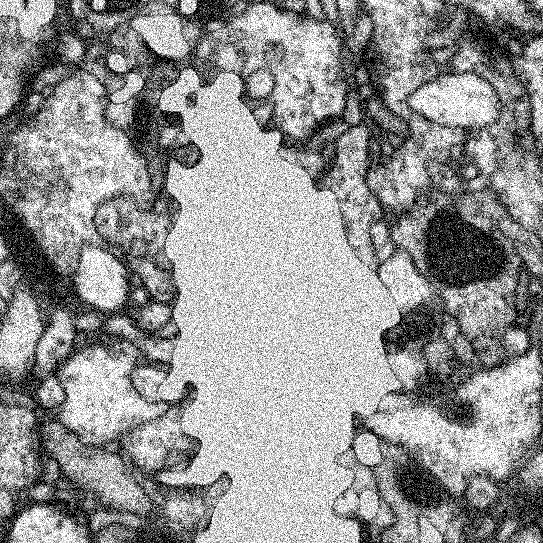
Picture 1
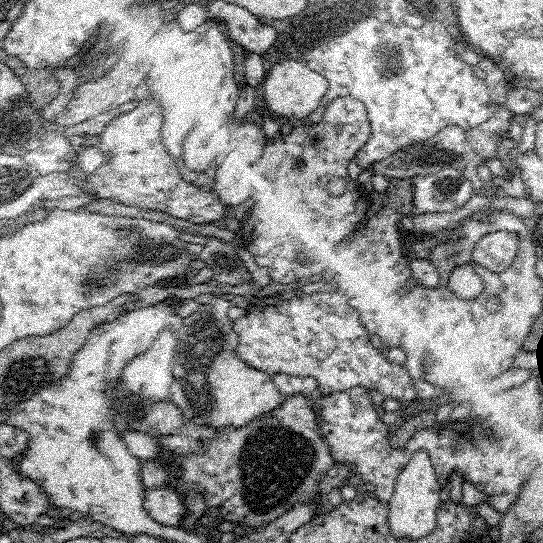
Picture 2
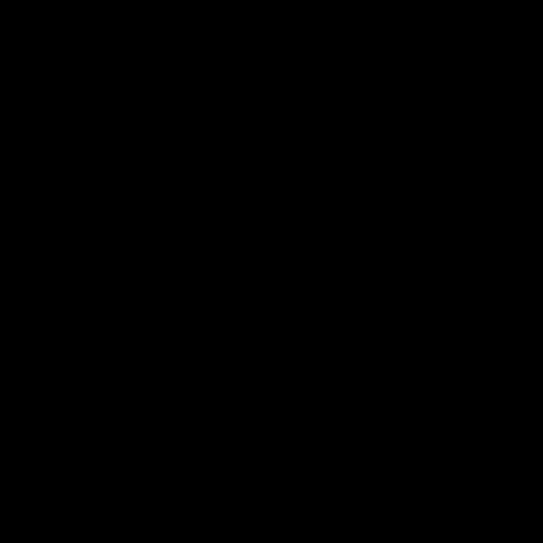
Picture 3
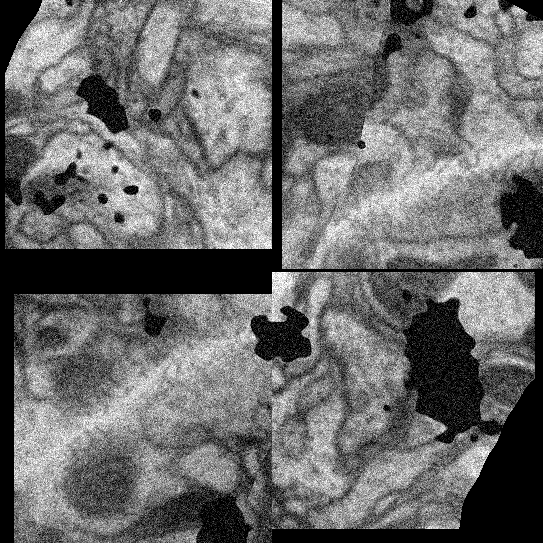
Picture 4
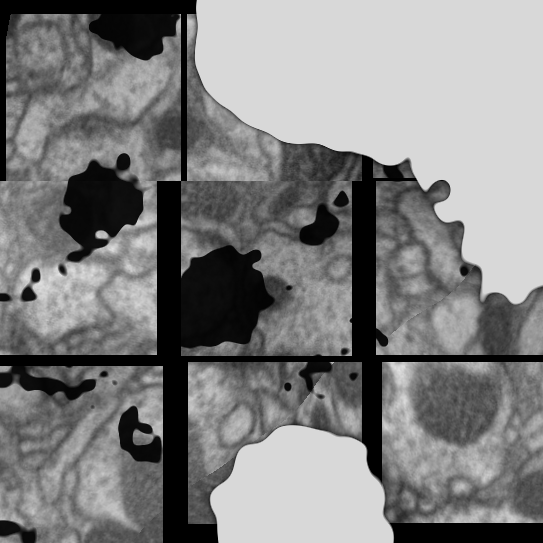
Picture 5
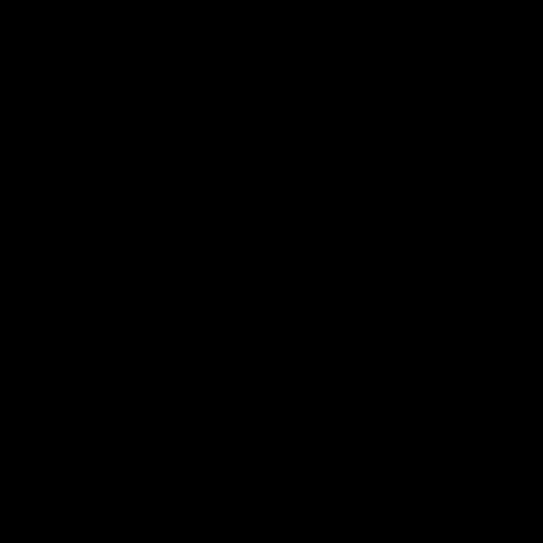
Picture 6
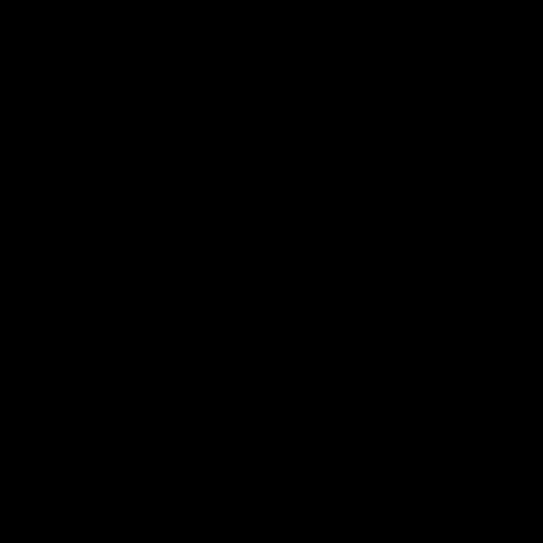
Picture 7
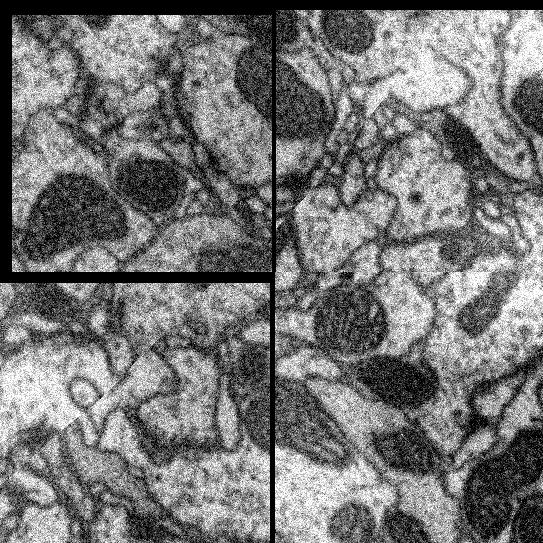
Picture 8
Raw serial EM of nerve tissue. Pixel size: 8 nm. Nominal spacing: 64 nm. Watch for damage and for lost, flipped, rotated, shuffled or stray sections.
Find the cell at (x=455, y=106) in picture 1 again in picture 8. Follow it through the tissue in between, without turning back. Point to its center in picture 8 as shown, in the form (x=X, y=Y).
(x=422, y=79)

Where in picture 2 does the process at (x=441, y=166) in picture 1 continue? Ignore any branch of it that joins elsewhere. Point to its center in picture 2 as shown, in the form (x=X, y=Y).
(x=338, y=474)

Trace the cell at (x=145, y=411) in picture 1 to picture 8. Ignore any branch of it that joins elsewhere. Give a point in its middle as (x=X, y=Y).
(x=30, y=394)

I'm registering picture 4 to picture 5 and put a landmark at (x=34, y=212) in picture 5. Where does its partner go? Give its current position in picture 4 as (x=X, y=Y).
(x=347, y=96)

